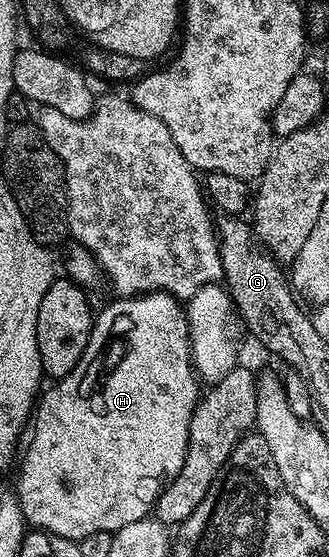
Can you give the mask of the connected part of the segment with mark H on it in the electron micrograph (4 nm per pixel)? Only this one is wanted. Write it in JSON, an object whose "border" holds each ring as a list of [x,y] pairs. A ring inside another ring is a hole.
{"border":[[[140,294],[133,298],[119,298],[114,300],[103,311],[96,313],[93,318],[89,344],[73,372],[69,376],[58,379],[52,390],[44,389],[33,411],[33,426],[35,431],[31,434],[31,443],[23,454],[23,463],[19,466],[19,490],[17,497],[19,507],[23,513],[24,523],[28,527],[45,530],[49,534],[61,536],[64,540],[78,540],[88,538],[94,534],[111,534],[125,528],[125,524],[133,524],[137,520],[148,517],[154,511],[155,502],[161,496],[168,483],[181,472],[185,462],[186,445],[189,442],[189,426],[191,414],[201,399],[200,379],[195,373],[195,365],[191,363],[191,323],[189,315],[181,305],[180,299],[172,294]],[[120,342],[123,351],[119,354],[115,366],[110,364],[111,345]]]}

